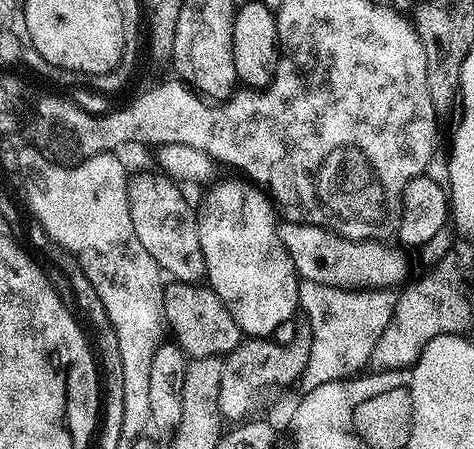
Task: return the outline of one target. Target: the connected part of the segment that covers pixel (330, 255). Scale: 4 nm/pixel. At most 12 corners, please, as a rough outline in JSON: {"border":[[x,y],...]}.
{"border":[[279,222],[299,280],[349,291],[407,282],[407,252]]}

